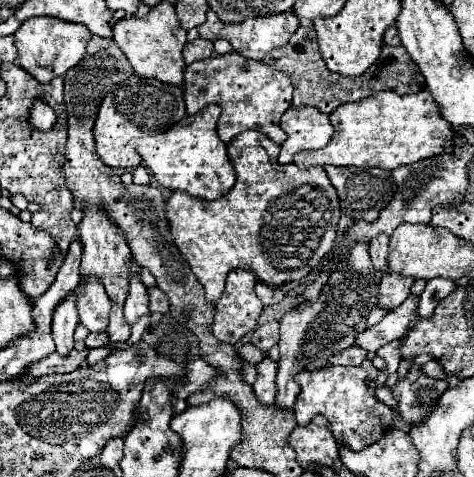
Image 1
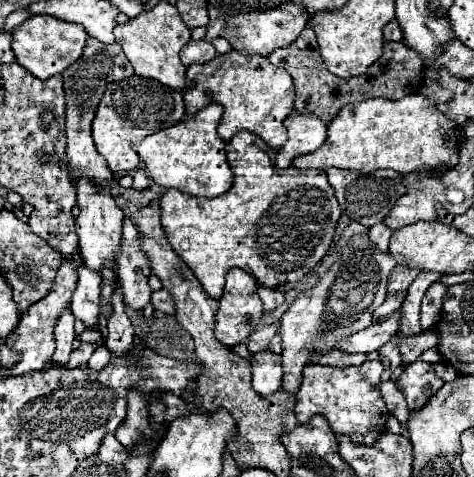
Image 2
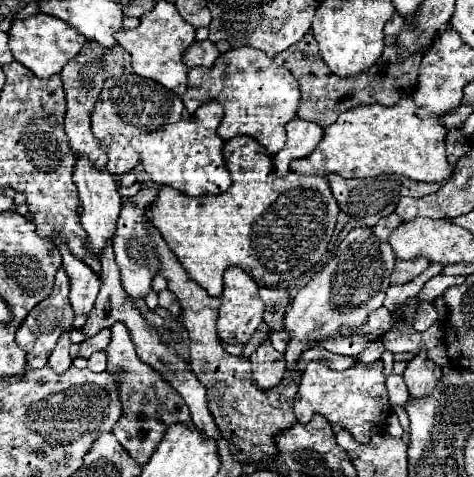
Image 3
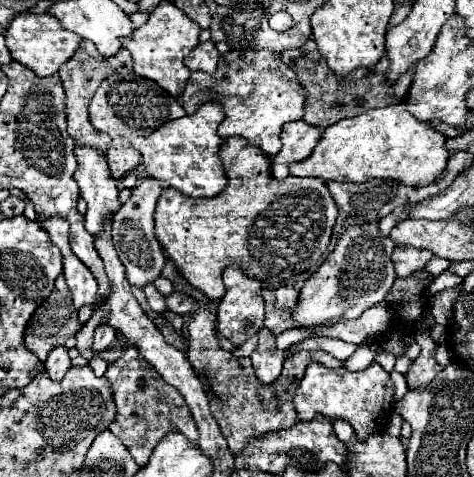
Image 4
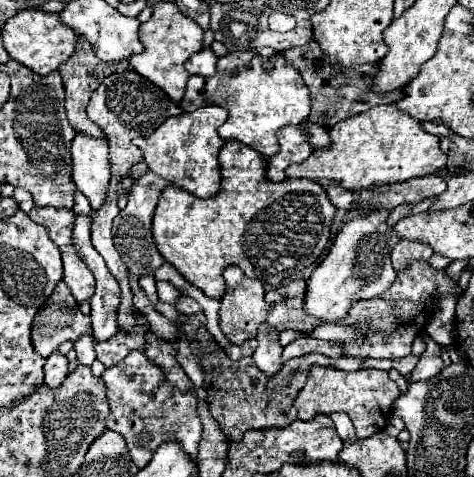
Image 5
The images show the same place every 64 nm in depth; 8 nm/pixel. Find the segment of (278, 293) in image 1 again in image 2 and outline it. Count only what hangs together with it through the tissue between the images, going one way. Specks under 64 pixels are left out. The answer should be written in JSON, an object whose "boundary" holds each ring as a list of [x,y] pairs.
{"boundary":[[[260,286],[258,296],[264,302],[264,312],[272,312],[280,304],[284,304],[284,294],[280,290],[274,290],[274,288],[268,288],[268,286]]]}

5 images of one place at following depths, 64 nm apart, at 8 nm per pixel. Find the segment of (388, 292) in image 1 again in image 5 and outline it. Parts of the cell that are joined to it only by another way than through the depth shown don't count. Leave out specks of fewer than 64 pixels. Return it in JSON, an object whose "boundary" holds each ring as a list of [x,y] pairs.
{"boundary":[[[400,240],[392,250],[392,266],[396,270],[404,270],[412,260],[416,260],[416,258],[428,260],[432,254],[434,254],[434,250],[424,242]]]}

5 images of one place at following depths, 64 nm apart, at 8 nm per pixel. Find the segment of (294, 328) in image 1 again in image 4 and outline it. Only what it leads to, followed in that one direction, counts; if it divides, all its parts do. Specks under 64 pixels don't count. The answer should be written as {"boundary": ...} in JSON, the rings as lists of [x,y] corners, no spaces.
{"boundary":[[[378,220],[348,226],[340,236],[332,254],[324,260],[324,264],[304,282],[298,298],[298,306],[294,312],[294,322],[300,328],[314,328],[320,324],[336,324],[344,320],[358,318],[366,308],[376,306],[384,300],[386,292],[392,288],[396,280],[396,272],[392,268],[392,252],[394,242],[390,236],[380,234]]]}

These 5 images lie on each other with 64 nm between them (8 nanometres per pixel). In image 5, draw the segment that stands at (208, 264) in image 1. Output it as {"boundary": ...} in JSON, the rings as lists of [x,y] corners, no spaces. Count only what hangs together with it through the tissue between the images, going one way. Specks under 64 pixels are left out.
{"boundary":[[[226,142],[218,154],[218,162],[222,172],[222,188],[216,196],[196,198],[176,186],[166,186],[160,192],[158,206],[152,216],[152,236],[162,258],[170,262],[192,286],[202,290],[208,298],[218,300],[224,296],[222,272],[230,264],[242,268],[248,278],[258,278],[272,288],[278,288],[286,280],[302,276],[306,268],[312,268],[324,254],[330,236],[330,222],[336,212],[324,188],[304,178],[286,178],[278,184],[266,182],[264,158],[240,142]]]}

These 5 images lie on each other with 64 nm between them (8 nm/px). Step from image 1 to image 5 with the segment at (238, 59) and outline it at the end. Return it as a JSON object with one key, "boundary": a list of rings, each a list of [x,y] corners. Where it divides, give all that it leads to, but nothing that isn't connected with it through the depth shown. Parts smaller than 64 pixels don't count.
{"boundary":[[[268,46],[250,52],[230,52],[218,58],[212,78],[190,76],[180,108],[192,112],[194,106],[202,104],[220,104],[228,108],[228,120],[218,128],[222,140],[238,140],[266,158],[278,152],[276,132],[282,126],[304,122],[312,106],[308,88],[298,70],[284,58],[284,52]]]}

